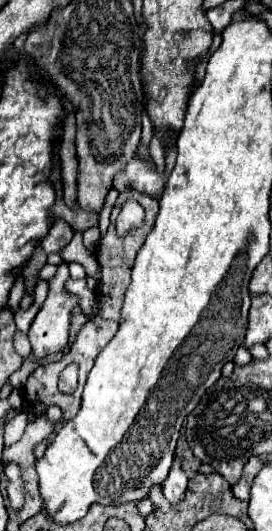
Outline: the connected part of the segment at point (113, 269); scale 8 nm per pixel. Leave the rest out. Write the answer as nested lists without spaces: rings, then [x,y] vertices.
[[[127,190],[127,192],[121,192],[115,206],[113,206],[113,212],[111,212],[111,222],[115,222],[119,210],[121,210],[121,204],[129,198],[135,198],[143,208],[145,208],[145,224],[131,232],[125,240],[119,240],[117,234],[115,234],[115,224],[109,226],[107,234],[101,238],[99,246],[97,246],[97,262],[101,266],[101,282],[99,282],[99,288],[97,288],[97,296],[99,296],[99,302],[103,304],[103,310],[101,310],[101,316],[103,318],[115,318],[119,320],[119,314],[121,314],[121,304],[123,304],[123,298],[125,298],[125,292],[127,292],[127,286],[129,286],[129,280],[131,280],[131,268],[133,268],[133,262],[135,262],[135,256],[141,248],[141,244],[145,242],[145,236],[153,230],[153,224],[155,224],[155,218],[157,218],[157,200],[151,198],[151,196],[145,196],[145,194],[137,194],[133,190]]]

